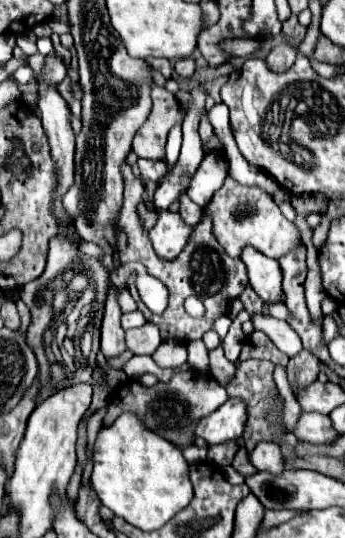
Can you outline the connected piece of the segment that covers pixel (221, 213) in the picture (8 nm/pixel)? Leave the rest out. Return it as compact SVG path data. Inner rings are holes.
M226 178L222 188L214 192L214 198L206 206L206 212L214 216L214 228L212 228L214 238L232 258L240 258L242 250L246 246L252 246L264 256L278 260L296 250L298 244L302 242L298 228L282 216L276 202L268 194L264 194L260 188L242 186L232 178Z

